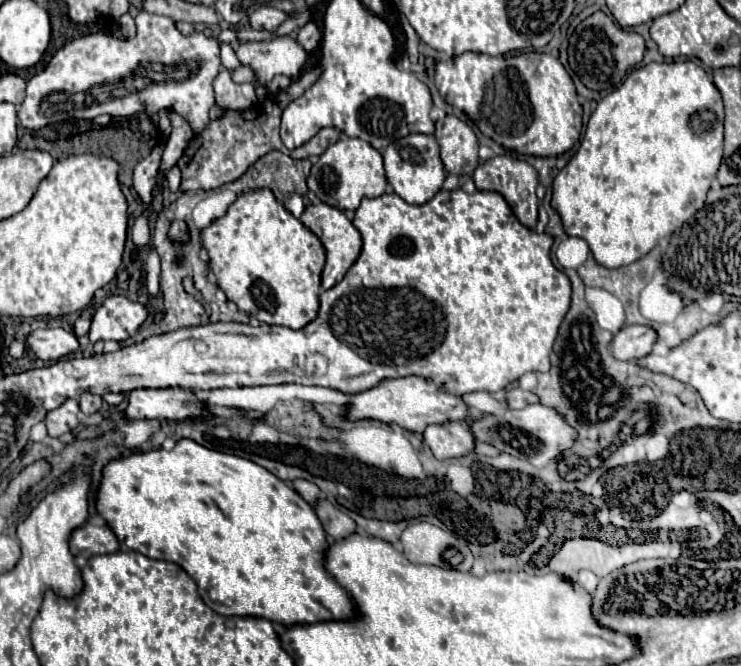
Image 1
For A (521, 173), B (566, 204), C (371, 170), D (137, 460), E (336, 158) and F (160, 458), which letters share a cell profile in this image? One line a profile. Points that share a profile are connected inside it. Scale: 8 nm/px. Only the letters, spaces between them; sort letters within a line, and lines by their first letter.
A
B
C E
D F

